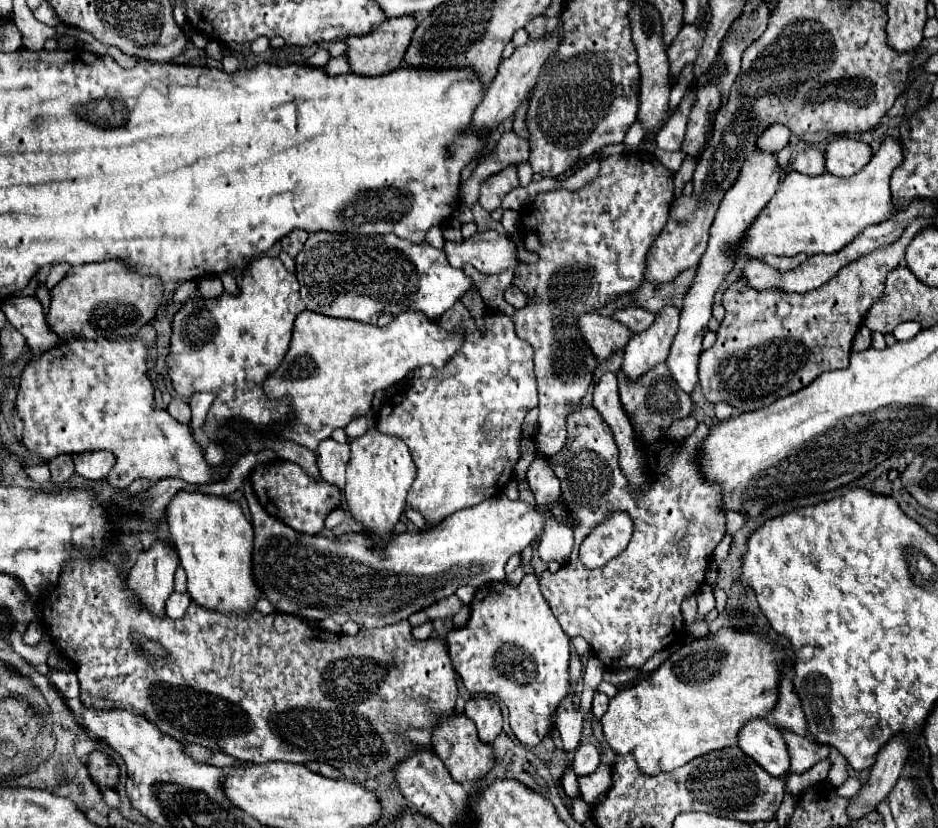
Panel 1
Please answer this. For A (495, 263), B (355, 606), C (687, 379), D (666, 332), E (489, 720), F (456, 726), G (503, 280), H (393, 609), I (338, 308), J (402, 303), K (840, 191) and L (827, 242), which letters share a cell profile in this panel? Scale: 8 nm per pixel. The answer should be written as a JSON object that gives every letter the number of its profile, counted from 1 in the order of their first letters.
{"A":1,"B":2,"C":3,"D":4,"E":5,"F":6,"G":7,"H":2,"I":8,"J":8,"K":9,"L":9}

